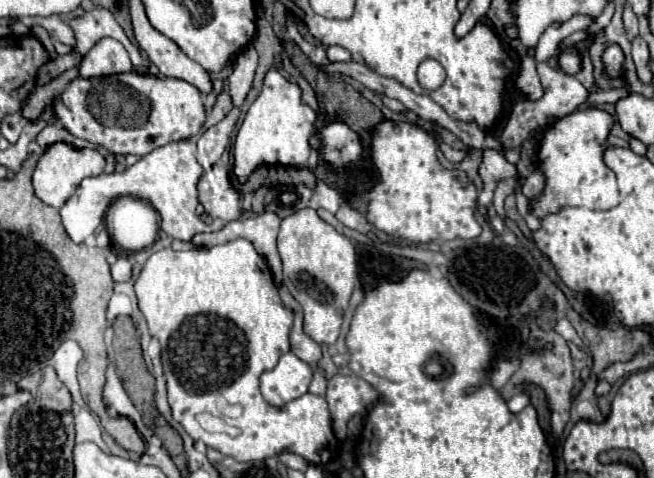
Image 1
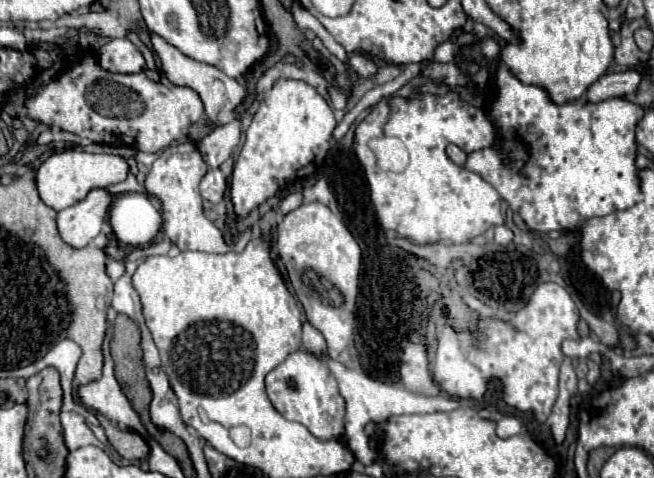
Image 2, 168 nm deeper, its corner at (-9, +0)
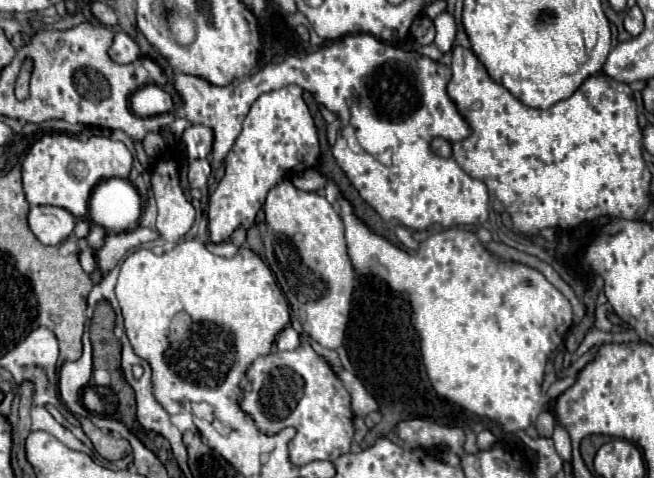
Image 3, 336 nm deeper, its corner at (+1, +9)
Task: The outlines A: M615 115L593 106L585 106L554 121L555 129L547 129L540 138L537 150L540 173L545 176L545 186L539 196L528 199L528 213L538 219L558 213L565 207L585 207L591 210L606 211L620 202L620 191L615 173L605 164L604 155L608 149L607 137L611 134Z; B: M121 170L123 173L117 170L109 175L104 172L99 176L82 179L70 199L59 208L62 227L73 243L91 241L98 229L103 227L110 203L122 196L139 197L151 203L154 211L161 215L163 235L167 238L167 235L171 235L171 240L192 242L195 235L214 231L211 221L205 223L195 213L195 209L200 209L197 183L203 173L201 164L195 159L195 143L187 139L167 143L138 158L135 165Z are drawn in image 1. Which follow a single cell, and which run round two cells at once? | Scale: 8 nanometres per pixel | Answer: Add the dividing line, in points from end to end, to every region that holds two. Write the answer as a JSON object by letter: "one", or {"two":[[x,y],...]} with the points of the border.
{"A":"one","B":"one"}

